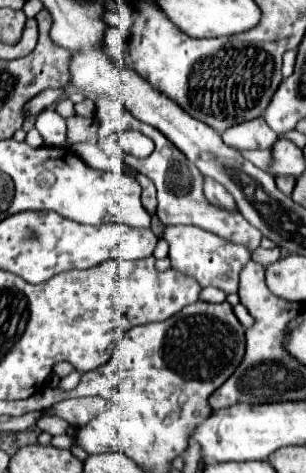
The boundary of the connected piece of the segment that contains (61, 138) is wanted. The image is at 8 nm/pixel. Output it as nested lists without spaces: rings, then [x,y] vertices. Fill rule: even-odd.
[[[45,109],[37,115],[37,123],[35,123],[37,131],[41,133],[45,145],[49,147],[65,147],[65,137],[67,137],[67,125],[65,119],[53,111],[53,109]]]

